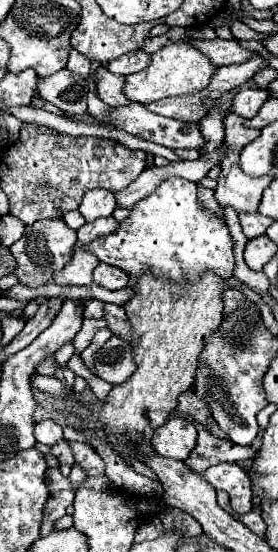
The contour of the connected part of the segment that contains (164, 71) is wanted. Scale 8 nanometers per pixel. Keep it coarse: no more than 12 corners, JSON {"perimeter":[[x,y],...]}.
{"perimeter":[[182,42],[126,76],[130,102],[150,104],[208,86],[214,66]]}

